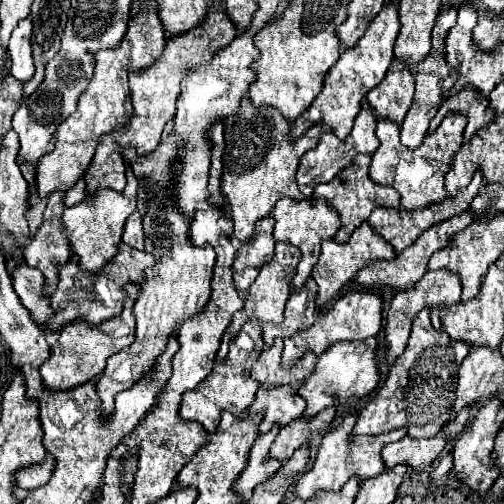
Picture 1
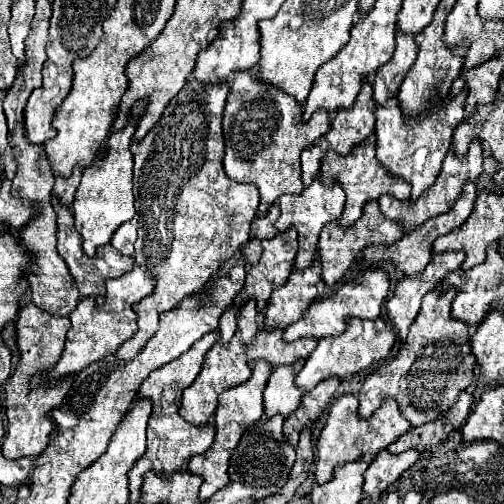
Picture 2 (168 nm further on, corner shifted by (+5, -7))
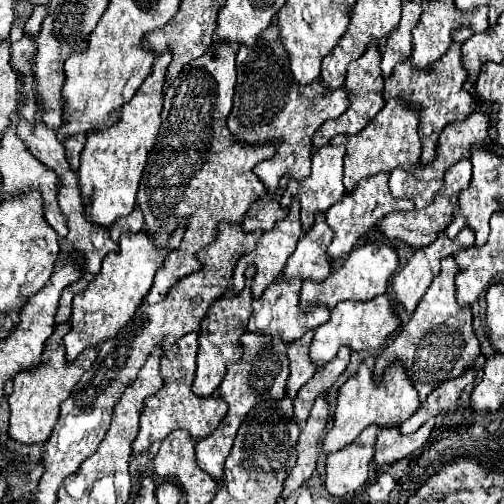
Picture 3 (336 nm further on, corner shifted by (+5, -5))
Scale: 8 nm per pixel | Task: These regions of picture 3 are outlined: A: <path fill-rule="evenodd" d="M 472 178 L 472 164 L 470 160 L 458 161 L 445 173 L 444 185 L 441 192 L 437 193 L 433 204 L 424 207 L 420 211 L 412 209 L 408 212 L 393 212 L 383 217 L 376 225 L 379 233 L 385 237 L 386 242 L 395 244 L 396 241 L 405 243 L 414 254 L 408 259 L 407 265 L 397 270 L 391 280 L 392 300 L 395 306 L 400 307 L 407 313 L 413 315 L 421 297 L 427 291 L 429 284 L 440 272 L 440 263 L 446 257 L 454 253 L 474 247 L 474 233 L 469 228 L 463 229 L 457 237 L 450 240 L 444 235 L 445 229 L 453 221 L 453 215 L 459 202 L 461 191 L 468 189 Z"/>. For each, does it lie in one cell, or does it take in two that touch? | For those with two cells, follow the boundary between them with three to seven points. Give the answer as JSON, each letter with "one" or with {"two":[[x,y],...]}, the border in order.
{"A":{"two":[[443,232],[430,244],[413,250]]}}

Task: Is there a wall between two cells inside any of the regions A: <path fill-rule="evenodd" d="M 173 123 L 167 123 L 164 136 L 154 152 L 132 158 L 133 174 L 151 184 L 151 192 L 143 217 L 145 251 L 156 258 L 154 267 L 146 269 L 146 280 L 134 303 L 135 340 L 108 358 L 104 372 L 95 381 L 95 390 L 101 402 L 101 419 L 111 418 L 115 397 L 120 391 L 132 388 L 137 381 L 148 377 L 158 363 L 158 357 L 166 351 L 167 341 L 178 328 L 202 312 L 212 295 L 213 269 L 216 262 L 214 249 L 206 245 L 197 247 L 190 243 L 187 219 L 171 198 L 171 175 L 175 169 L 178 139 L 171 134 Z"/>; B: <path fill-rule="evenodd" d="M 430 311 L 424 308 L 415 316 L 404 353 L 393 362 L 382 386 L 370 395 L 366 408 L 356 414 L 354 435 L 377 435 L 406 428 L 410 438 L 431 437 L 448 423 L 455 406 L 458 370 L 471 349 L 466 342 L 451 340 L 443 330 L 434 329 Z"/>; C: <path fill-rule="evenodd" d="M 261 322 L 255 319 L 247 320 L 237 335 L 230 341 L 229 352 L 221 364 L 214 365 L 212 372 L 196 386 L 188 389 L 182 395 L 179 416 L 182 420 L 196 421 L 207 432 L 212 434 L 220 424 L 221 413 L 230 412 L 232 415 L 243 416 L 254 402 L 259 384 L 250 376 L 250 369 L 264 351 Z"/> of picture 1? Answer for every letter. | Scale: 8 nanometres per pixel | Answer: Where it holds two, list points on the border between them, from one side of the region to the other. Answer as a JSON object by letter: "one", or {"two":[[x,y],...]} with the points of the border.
{"A":"one","B":"one","C":"one"}

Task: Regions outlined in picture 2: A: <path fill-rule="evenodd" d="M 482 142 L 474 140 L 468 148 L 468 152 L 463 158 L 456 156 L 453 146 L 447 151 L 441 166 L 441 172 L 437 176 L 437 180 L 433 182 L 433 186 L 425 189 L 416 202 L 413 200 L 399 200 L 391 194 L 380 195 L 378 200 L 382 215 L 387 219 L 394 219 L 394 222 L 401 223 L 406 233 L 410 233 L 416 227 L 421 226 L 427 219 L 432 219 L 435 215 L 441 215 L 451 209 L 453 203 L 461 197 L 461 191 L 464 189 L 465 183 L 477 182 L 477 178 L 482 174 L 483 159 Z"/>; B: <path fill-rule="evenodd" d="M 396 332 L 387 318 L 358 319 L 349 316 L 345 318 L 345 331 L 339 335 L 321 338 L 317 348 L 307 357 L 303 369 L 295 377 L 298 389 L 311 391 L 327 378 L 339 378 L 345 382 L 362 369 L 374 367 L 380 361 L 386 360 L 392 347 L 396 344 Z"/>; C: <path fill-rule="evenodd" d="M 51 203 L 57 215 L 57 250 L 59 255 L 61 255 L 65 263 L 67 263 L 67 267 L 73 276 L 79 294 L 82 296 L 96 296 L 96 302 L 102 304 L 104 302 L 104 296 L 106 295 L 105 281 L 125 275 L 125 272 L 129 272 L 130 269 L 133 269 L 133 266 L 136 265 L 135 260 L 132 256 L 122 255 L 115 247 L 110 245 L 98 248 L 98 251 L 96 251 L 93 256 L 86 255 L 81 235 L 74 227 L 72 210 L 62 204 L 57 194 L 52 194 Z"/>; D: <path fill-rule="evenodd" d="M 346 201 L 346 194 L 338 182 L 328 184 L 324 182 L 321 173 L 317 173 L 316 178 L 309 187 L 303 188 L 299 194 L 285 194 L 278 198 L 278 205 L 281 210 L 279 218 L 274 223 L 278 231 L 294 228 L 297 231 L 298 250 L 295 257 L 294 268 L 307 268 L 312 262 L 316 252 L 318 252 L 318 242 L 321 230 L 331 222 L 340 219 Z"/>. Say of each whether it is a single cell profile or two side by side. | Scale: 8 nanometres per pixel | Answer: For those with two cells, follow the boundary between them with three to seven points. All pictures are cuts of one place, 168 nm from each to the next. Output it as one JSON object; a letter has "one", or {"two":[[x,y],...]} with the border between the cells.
{"A":"one","B":"one","C":"one","D":"one"}

